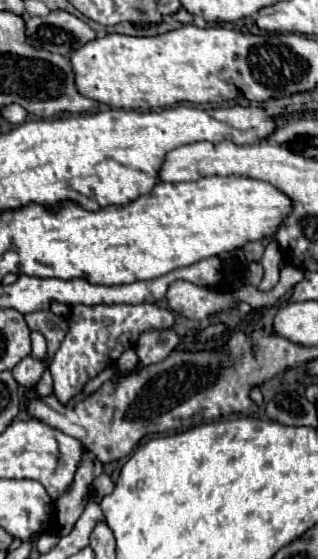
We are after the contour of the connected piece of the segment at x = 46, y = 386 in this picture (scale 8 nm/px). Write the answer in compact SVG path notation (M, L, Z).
M48 368L44 370L44 374L42 374L39 382L36 386L38 394L40 396L48 396L53 393L53 382L51 373L48 372Z

